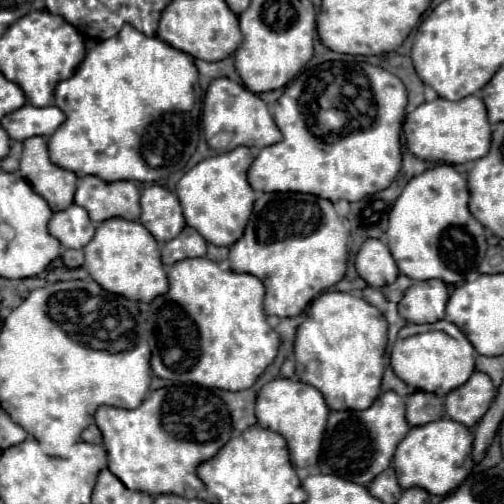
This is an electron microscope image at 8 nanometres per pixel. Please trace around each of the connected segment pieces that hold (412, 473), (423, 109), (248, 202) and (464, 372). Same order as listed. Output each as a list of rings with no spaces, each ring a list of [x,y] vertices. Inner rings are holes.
[[[438,419],[420,427],[412,427],[402,439],[394,453],[394,469],[398,473],[398,483],[402,489],[422,487],[432,495],[448,495],[456,489],[470,473],[472,467],[462,467],[472,453],[472,433],[458,421]]]
[[[468,95],[460,101],[448,101],[438,97],[430,103],[422,103],[406,115],[404,135],[408,151],[414,153],[418,159],[456,165],[484,157],[490,149],[492,131],[486,117],[484,101],[476,95]]]
[[[236,147],[228,153],[200,161],[176,185],[186,225],[194,227],[212,245],[230,247],[244,233],[254,207],[254,189],[246,179],[252,159],[254,151],[250,147]]]
[[[438,321],[432,325],[408,323],[400,329],[398,341],[392,349],[390,363],[394,373],[412,389],[438,393],[444,397],[450,389],[458,389],[470,373],[474,373],[474,347],[466,341],[466,335],[448,321]]]

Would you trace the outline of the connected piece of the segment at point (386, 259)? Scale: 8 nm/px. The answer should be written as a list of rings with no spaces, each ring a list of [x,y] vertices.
[[[366,239],[356,255],[356,271],[370,287],[384,287],[398,277],[396,261],[380,239]]]

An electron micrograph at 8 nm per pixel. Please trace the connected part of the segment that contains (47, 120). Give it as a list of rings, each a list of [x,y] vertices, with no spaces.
[[[26,103],[22,109],[16,109],[14,113],[6,115],[2,119],[2,127],[8,131],[8,135],[16,141],[24,141],[34,135],[50,137],[54,129],[64,121],[64,115],[58,107],[34,107]]]

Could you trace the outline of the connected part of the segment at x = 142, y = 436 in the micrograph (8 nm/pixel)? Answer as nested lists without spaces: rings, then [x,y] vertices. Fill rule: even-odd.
[[[172,385],[172,387],[164,387],[164,389],[158,389],[158,391],[152,391],[148,399],[144,399],[144,403],[132,411],[128,409],[118,409],[118,407],[100,407],[96,411],[96,425],[98,429],[102,431],[102,437],[104,437],[104,447],[108,451],[108,469],[128,487],[128,489],[134,489],[134,491],[142,491],[142,493],[148,493],[148,495],[162,495],[162,493],[174,493],[174,495],[180,495],[184,497],[186,493],[198,492],[198,498],[201,499],[199,491],[205,490],[205,487],[200,484],[200,480],[196,475],[196,467],[208,459],[212,459],[230,439],[232,435],[232,423],[230,423],[230,413],[224,405],[224,401],[210,389],[204,389],[204,387],[198,387],[198,385]]]

